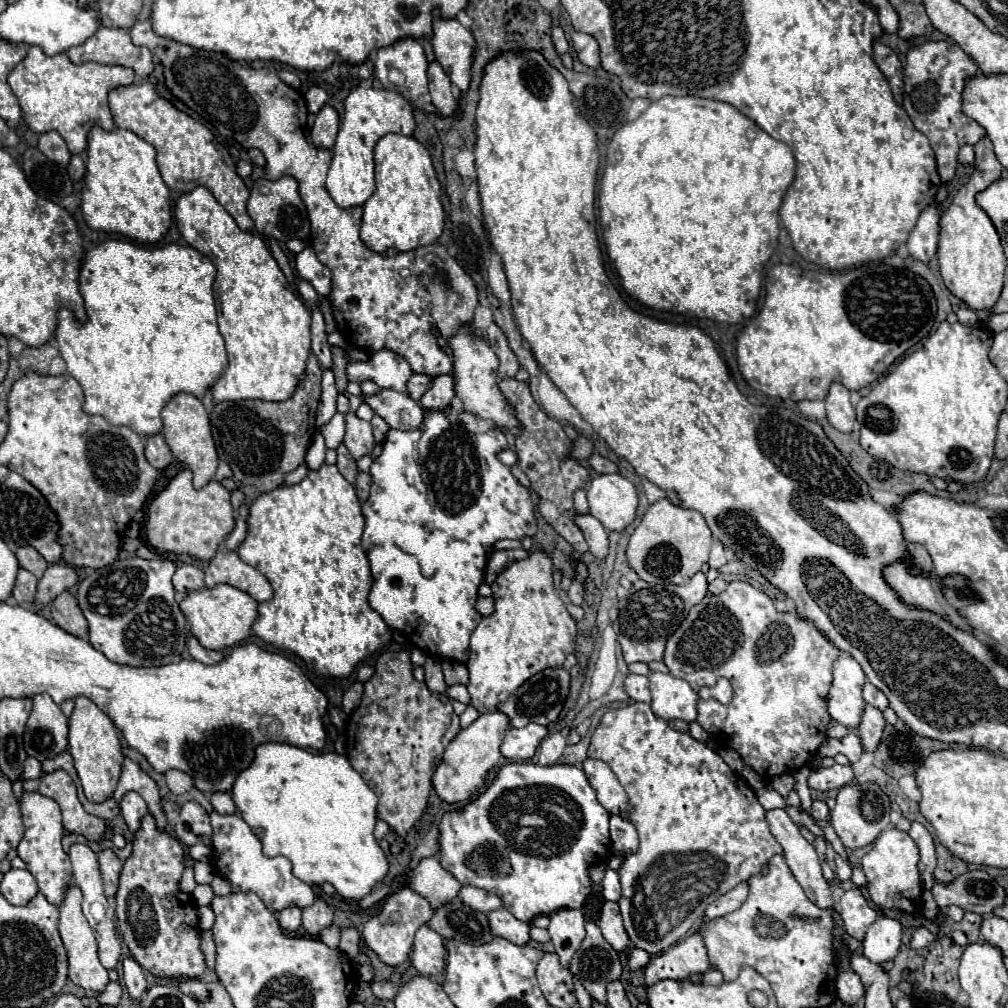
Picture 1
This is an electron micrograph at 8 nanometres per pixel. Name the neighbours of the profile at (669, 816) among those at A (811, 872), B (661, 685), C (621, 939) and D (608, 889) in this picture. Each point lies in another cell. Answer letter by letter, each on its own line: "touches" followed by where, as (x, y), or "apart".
A: touches (773, 833)
B: touches (657, 714)
C: touches (623, 924)
D: touches (620, 884)

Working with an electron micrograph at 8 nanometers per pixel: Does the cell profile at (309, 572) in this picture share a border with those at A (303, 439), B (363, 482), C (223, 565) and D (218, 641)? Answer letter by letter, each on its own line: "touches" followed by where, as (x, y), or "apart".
A: touches (272, 490)
B: touches (357, 494)
C: touches (260, 572)
D: touches (255, 618)

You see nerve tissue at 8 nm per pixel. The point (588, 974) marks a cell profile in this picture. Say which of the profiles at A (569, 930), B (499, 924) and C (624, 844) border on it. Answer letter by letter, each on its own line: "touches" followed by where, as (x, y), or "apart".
A: touches (580, 943)
B: apart
C: apart

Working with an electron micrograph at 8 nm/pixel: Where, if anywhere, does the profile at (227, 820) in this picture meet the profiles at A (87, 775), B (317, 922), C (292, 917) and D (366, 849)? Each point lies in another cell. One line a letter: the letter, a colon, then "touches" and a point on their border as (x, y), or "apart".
A: apart
B: touches (311, 904)
C: touches (289, 906)
D: touches (274, 855)

